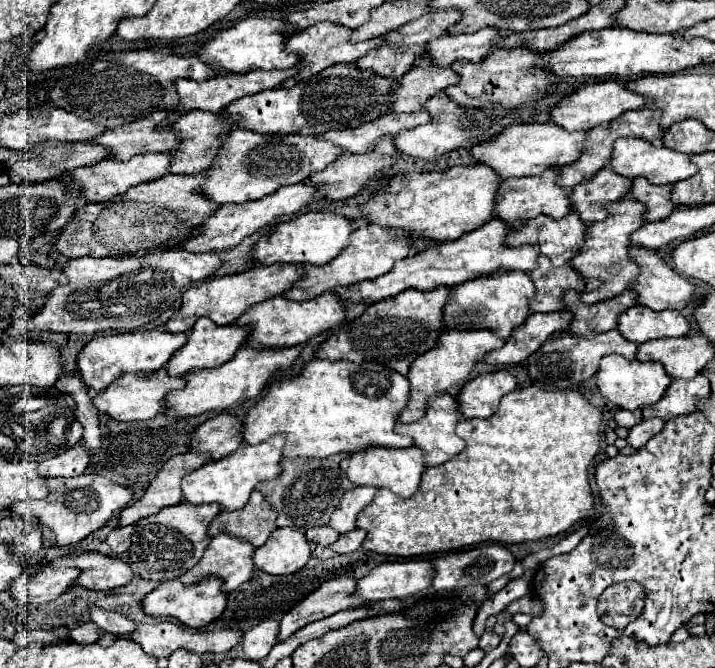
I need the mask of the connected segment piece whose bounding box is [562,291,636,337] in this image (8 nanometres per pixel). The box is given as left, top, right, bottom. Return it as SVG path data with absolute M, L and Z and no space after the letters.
M564 291L562 295L564 309L572 311L572 323L568 327L568 333L580 335L580 337L592 337L596 333L604 333L608 329L616 327L616 317L624 313L624 309L636 305L636 293L624 291L618 297L612 297L608 301L600 301L594 305L586 305L578 299L576 291Z

